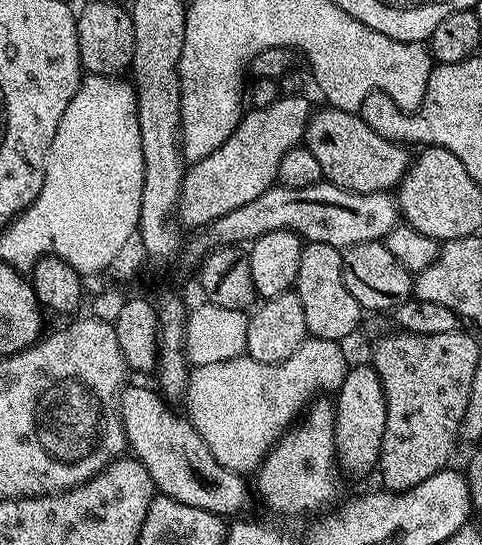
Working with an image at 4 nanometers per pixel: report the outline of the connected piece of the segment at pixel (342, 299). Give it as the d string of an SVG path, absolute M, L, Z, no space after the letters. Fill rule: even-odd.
M306 242L303 245L300 272L296 272L292 290L300 296L300 305L304 307L304 324L309 337L342 344L345 343L345 338L350 338L357 332L364 311L356 296L348 292L348 284L344 284L342 251L332 244Z

